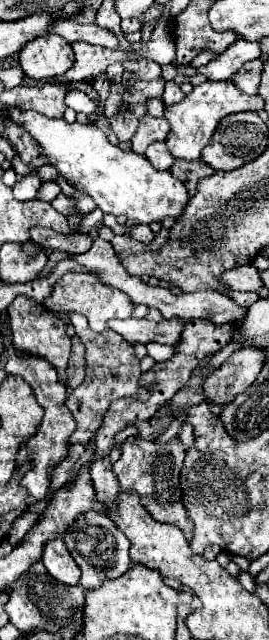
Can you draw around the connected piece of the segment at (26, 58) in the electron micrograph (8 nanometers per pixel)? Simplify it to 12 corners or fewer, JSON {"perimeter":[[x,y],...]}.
{"perimeter":[[60,35],[36,37],[18,63],[30,79],[66,73],[74,51]]}

